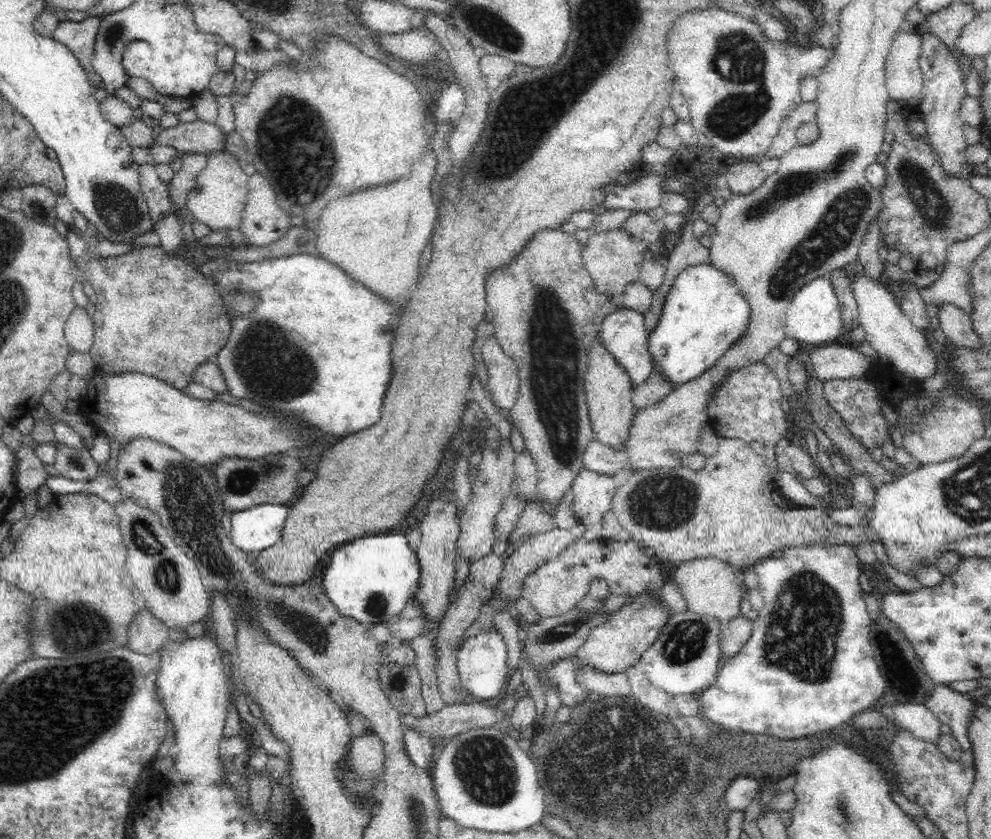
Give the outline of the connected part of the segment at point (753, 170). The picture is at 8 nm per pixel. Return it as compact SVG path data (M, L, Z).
M759 159L743 160L729 165L725 172L726 182L734 194L748 194L756 190L767 178Z

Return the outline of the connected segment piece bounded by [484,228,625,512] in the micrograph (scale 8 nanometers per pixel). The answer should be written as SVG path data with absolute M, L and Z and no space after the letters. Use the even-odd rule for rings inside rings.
M545 228L532 235L522 250L507 263L492 269L484 279L487 312L494 315L492 330L502 350L517 366L519 383L516 404L505 417L522 435L525 450L535 464L538 498L547 512L561 501L582 469L587 444L595 439L585 403L584 383L588 372L588 350L597 338L601 322L612 312L624 310L623 297L602 296L582 259L584 245L561 230Z

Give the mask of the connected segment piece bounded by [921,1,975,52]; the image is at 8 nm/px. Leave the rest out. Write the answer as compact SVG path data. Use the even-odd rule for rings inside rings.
M956 1L943 10L926 15L926 22L921 30L936 37L948 51L952 52L955 50L960 32L974 17L972 4L963 5Z

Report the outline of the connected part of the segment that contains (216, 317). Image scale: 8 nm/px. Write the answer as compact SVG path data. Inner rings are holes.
M137 244L117 256L92 257L79 272L81 279L90 283L97 294L96 311L92 316L94 344L89 350L96 371L106 374L141 372L184 392L193 382L193 372L201 364L213 361L230 334L229 316L219 290L190 265L186 256L168 254L162 247Z

